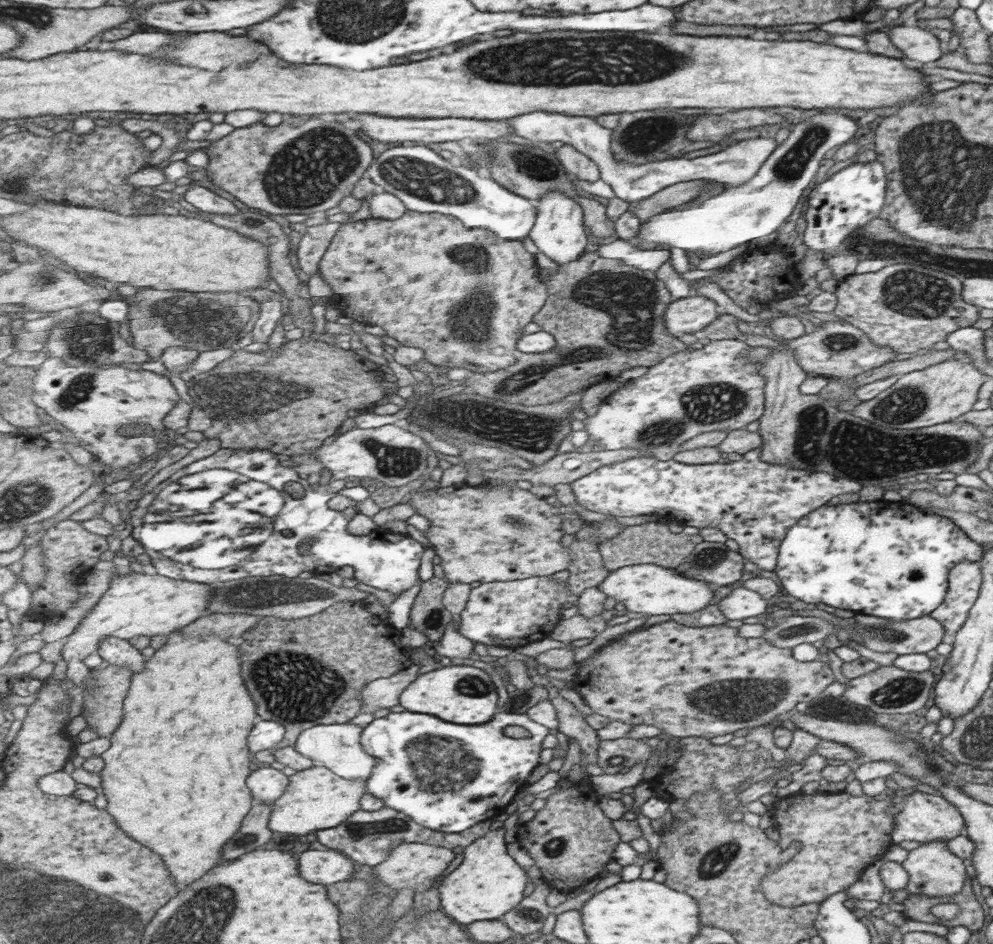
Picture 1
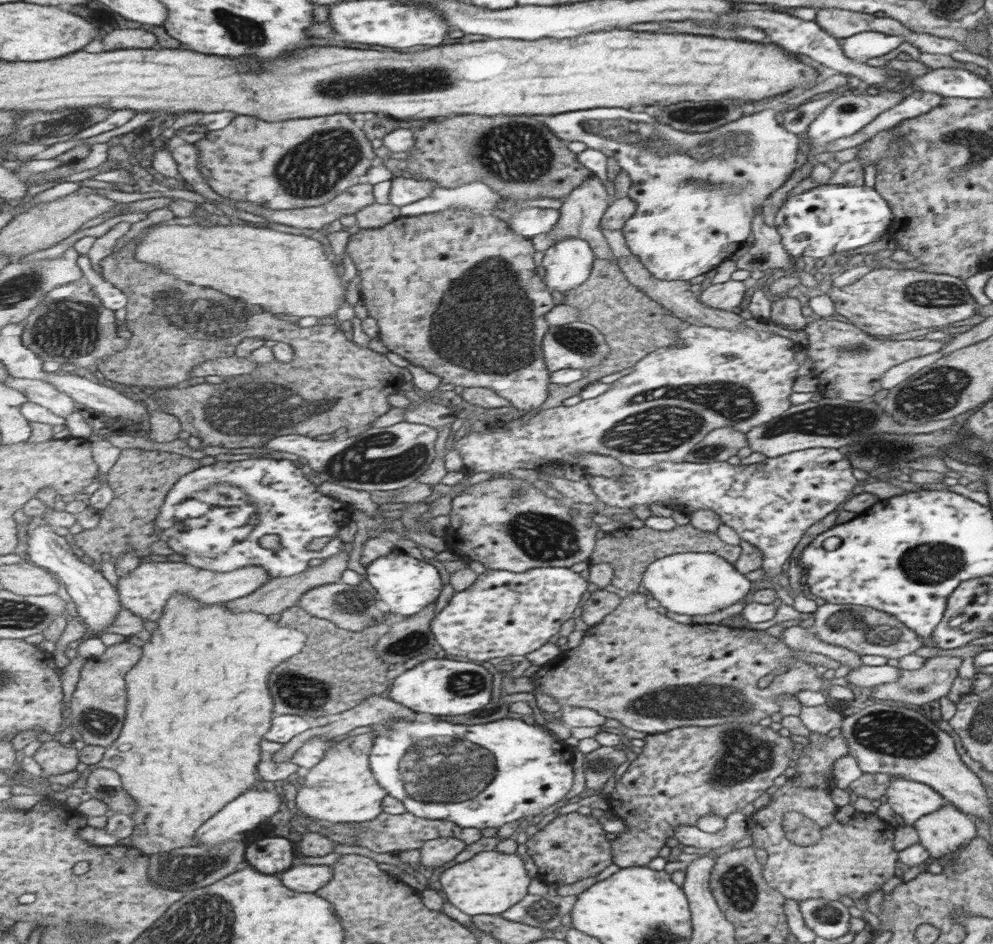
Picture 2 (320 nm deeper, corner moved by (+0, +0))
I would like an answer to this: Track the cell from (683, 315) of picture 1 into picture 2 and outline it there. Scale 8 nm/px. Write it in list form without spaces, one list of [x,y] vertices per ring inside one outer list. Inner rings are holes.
[[[729,279],[723,283],[712,284],[702,290],[697,298],[709,308],[731,311],[735,306],[741,304],[743,292],[748,283]]]

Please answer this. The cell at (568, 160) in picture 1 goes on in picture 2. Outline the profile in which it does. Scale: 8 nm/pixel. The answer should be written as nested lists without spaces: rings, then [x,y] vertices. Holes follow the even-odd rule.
[[[592,175],[579,187],[573,188],[563,200],[560,209],[558,210],[558,219],[548,231],[547,236],[553,242],[563,240],[564,238],[578,238],[579,240],[588,241],[592,245],[593,252],[596,253],[597,258],[611,259],[611,252],[608,244],[606,243],[603,233],[600,231],[598,225],[600,218],[603,216],[604,210],[608,208],[612,198],[605,192],[601,179]]]

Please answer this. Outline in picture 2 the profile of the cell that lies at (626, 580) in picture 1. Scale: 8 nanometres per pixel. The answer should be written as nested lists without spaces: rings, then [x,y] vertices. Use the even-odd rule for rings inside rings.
[[[685,552],[671,554],[663,558],[651,561],[643,571],[640,585],[648,590],[648,596],[653,605],[661,605],[667,611],[687,616],[701,616],[711,614],[713,610],[721,610],[725,606],[735,604],[749,592],[749,580],[743,576],[737,568],[733,568],[730,562],[725,562],[724,557],[713,553]]]

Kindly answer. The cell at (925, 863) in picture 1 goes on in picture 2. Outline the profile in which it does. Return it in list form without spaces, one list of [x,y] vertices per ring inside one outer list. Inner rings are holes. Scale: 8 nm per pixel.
[[[946,801],[936,811],[919,817],[912,824],[919,844],[933,858],[967,844],[975,837],[976,825],[956,805]]]

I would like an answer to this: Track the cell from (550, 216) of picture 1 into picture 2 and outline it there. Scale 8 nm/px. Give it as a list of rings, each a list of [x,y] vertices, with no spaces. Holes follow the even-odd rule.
[[[564,238],[543,251],[540,265],[545,269],[544,281],[554,292],[567,294],[587,280],[593,253],[586,240]]]

